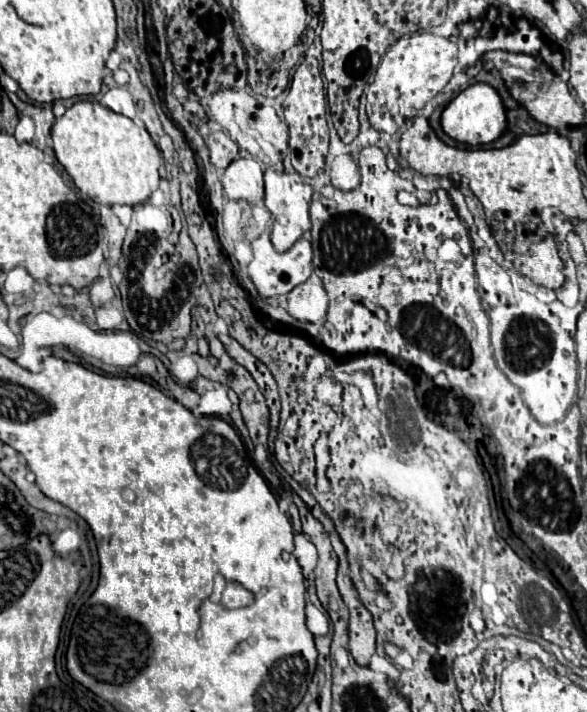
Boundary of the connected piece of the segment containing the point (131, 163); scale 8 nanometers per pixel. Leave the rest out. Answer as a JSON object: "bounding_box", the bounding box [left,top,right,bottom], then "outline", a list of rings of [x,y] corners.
{"bounding_box":[51,101,161,205],"outline":[[[77,101],[71,109],[67,109],[65,115],[53,123],[51,139],[53,139],[53,151],[59,159],[59,163],[71,175],[77,189],[83,191],[85,195],[89,195],[95,203],[139,205],[139,203],[145,203],[151,197],[151,193],[159,187],[161,157],[159,157],[159,151],[157,151],[153,139],[149,137],[147,129],[135,125],[125,115],[113,113],[111,109],[103,107],[97,101]]]}

